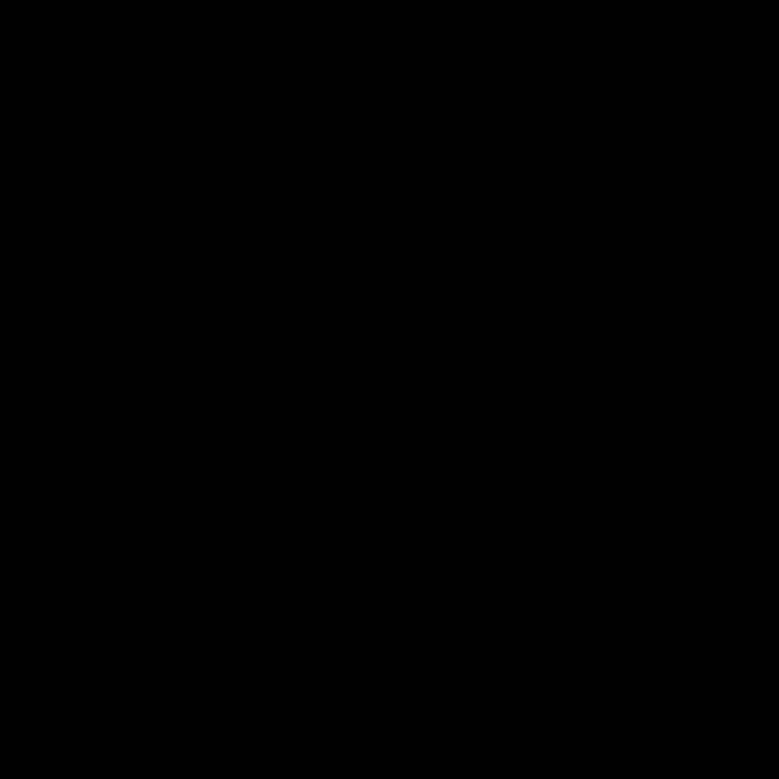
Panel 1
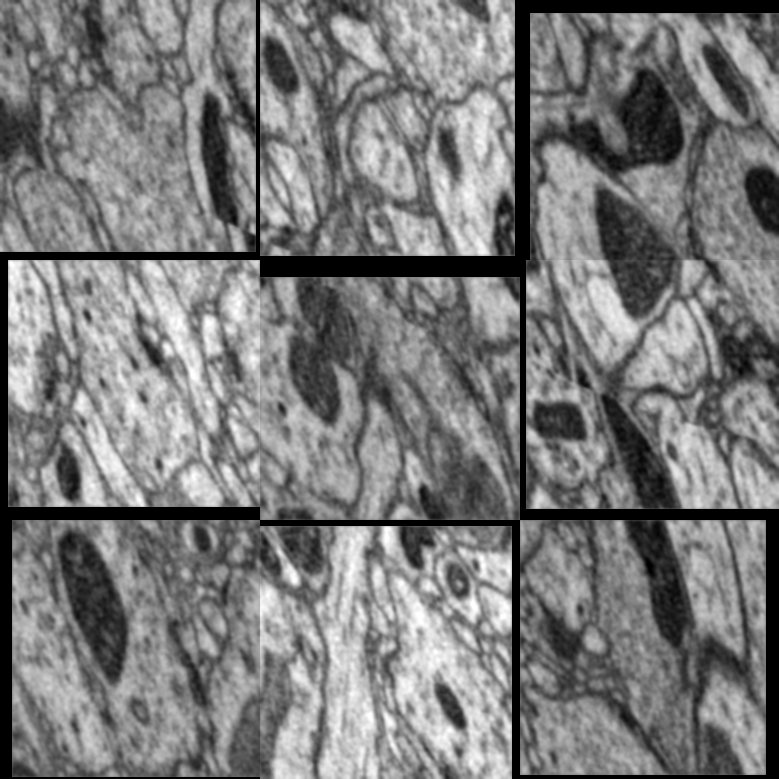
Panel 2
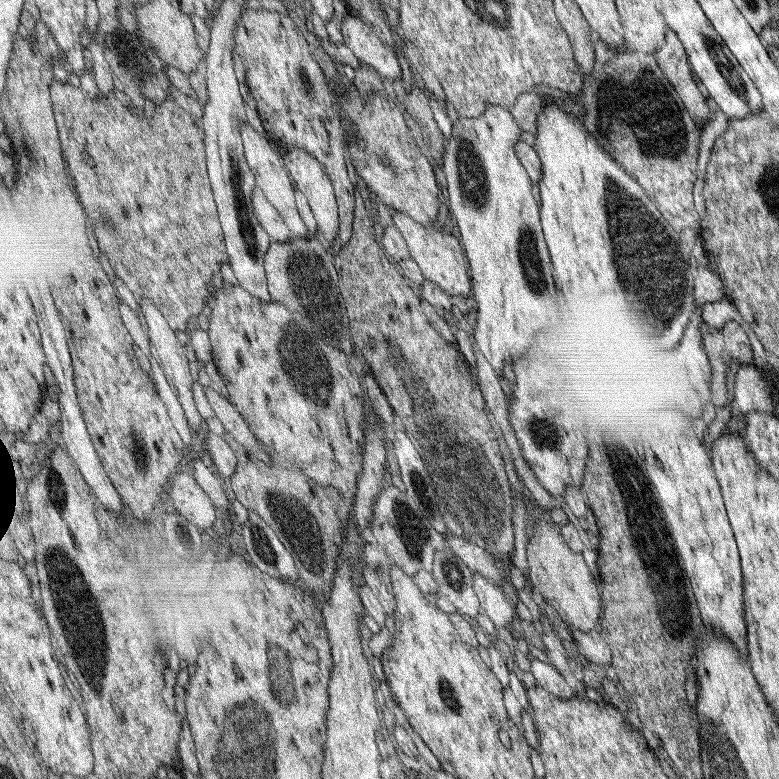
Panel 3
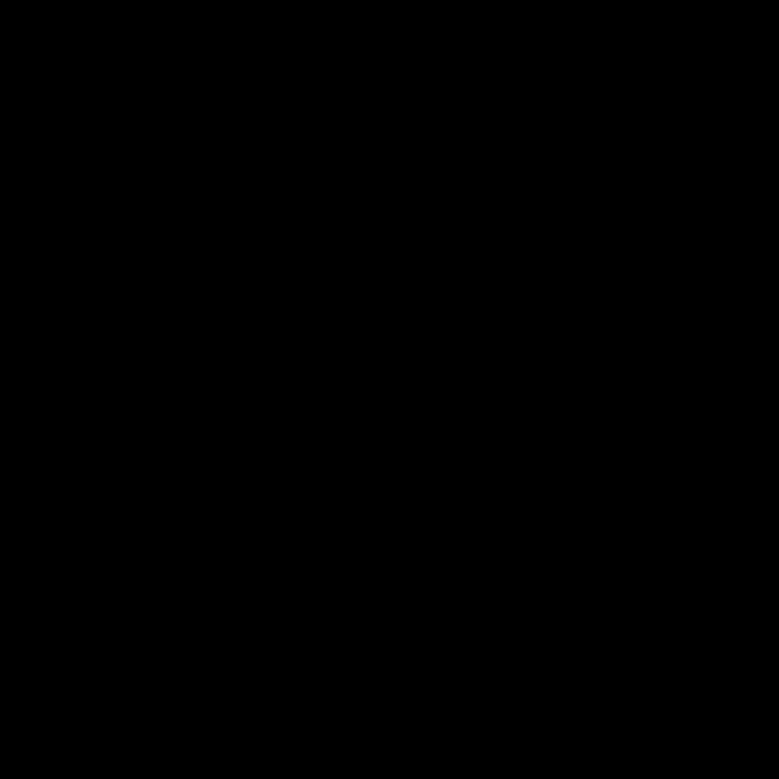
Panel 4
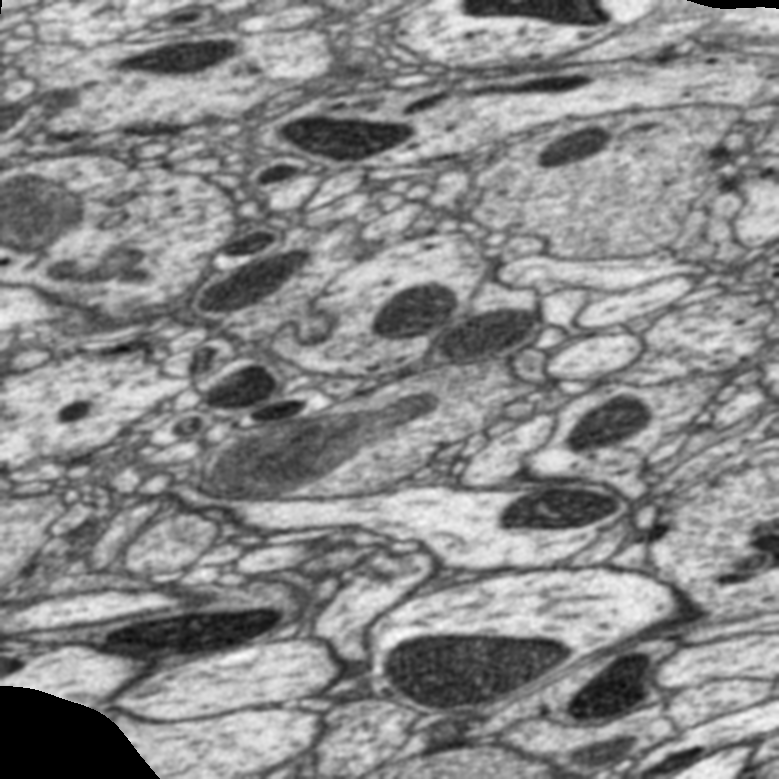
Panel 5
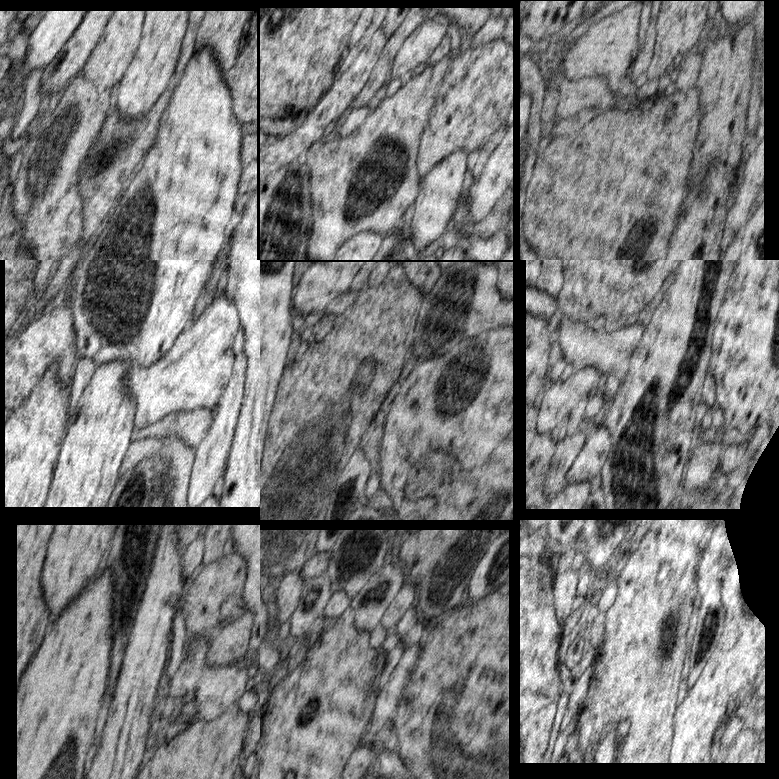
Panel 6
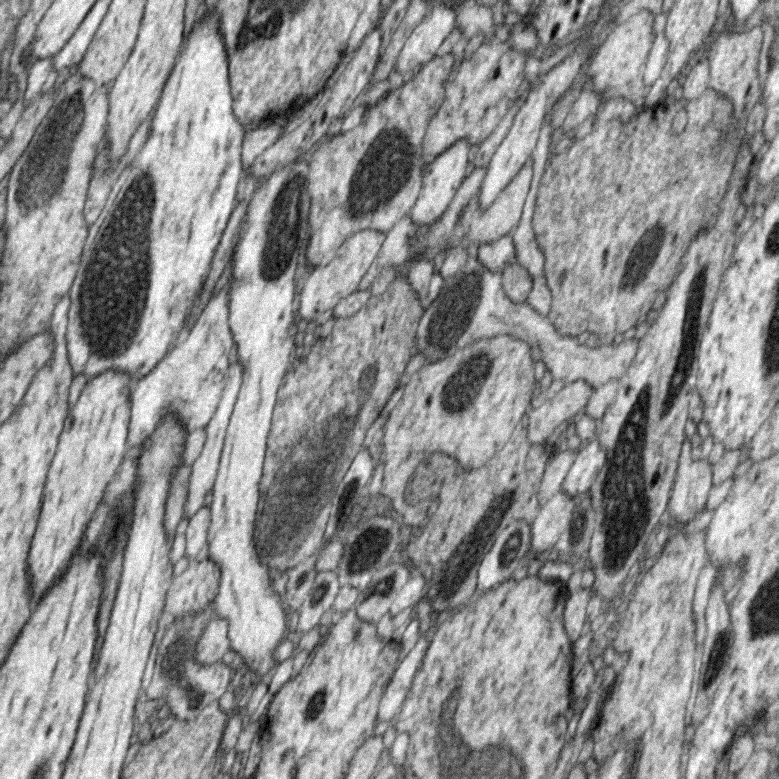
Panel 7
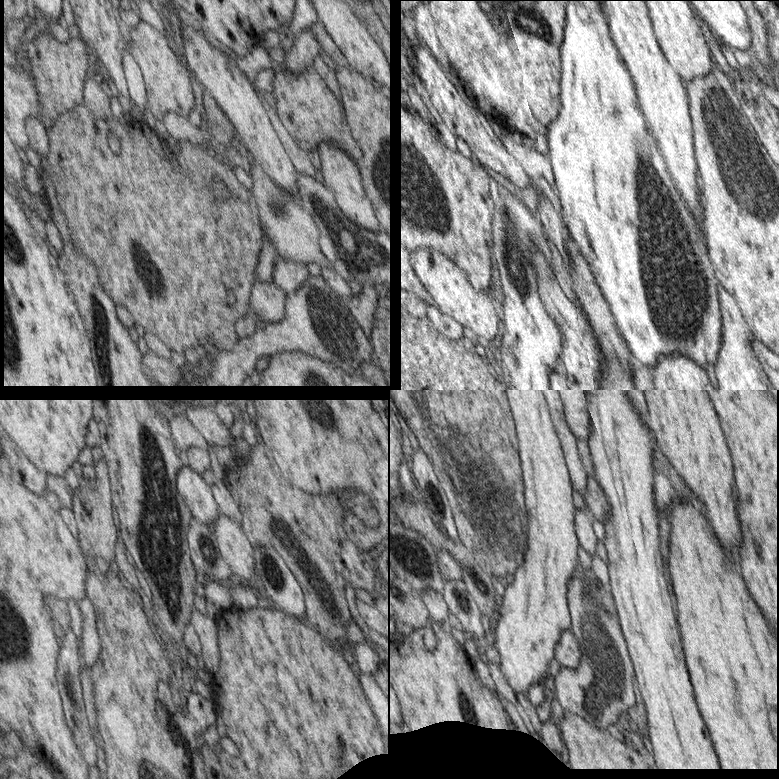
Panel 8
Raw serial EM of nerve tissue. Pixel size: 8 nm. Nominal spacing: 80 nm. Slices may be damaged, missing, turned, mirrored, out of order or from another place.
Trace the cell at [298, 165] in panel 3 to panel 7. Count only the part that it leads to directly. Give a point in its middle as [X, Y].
[437, 182]

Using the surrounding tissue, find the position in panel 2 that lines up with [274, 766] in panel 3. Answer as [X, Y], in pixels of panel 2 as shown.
[278, 776]

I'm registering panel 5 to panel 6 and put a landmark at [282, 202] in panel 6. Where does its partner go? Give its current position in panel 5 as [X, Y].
[569, 517]

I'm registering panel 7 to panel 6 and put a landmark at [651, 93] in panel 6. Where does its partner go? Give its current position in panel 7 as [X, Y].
[667, 93]

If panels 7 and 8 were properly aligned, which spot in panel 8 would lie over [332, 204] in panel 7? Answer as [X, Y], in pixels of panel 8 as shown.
[460, 217]

